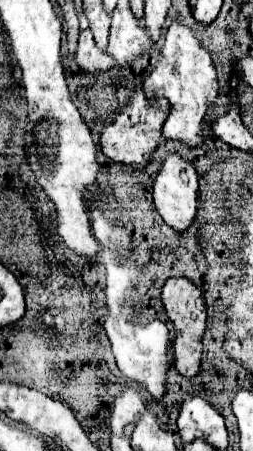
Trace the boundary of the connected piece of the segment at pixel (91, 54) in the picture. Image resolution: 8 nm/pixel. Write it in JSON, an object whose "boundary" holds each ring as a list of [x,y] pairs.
{"boundary":[[[81,31],[75,61],[77,61],[79,69],[85,73],[103,73],[103,71],[111,69],[111,57],[107,57],[105,51],[95,49],[91,31]]]}

